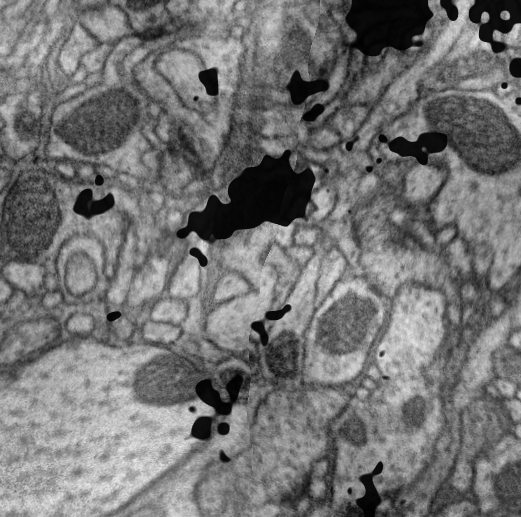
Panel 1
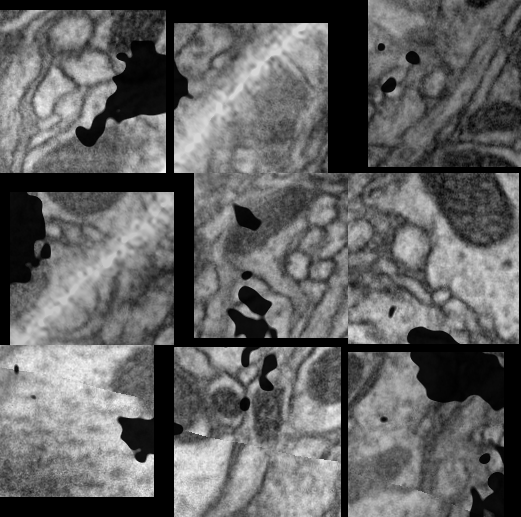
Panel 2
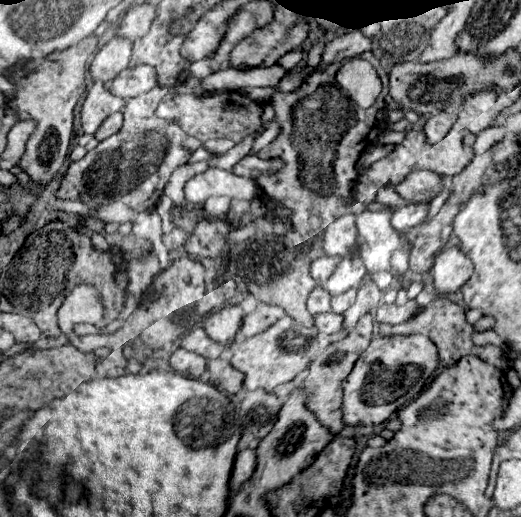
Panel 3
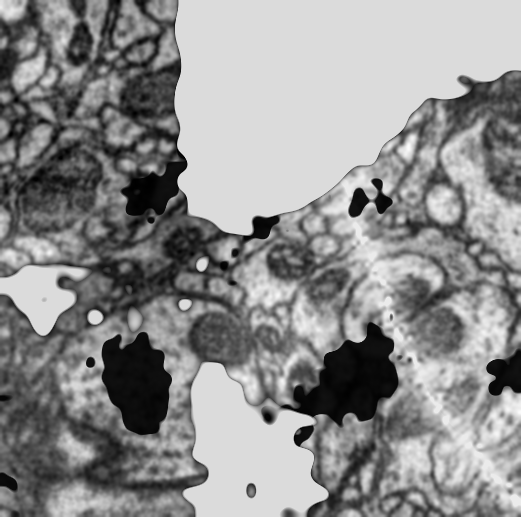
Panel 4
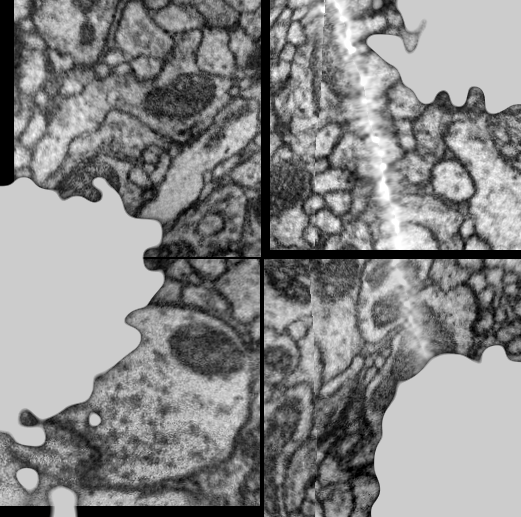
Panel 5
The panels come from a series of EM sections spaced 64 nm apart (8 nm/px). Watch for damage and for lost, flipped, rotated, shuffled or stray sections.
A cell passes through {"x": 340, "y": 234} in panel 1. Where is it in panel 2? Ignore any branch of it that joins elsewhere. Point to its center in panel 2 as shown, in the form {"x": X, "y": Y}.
{"x": 349, "y": 292}

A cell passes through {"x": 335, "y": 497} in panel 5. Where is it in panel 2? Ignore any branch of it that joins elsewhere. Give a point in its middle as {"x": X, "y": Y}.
{"x": 392, "y": 499}

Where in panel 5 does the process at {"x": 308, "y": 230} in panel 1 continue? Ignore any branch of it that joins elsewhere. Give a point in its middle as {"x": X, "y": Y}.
{"x": 339, "y": 202}

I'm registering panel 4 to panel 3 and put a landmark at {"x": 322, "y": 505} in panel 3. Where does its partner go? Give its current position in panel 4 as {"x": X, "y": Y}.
{"x": 359, "y": 462}

